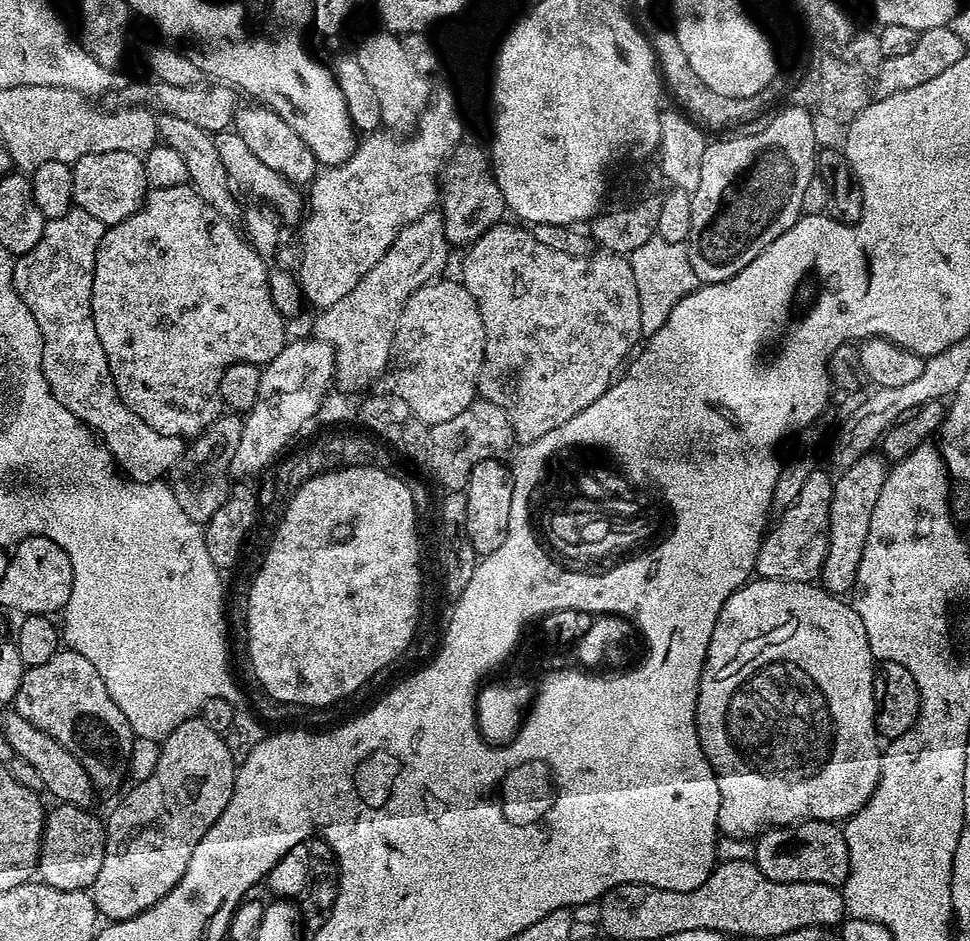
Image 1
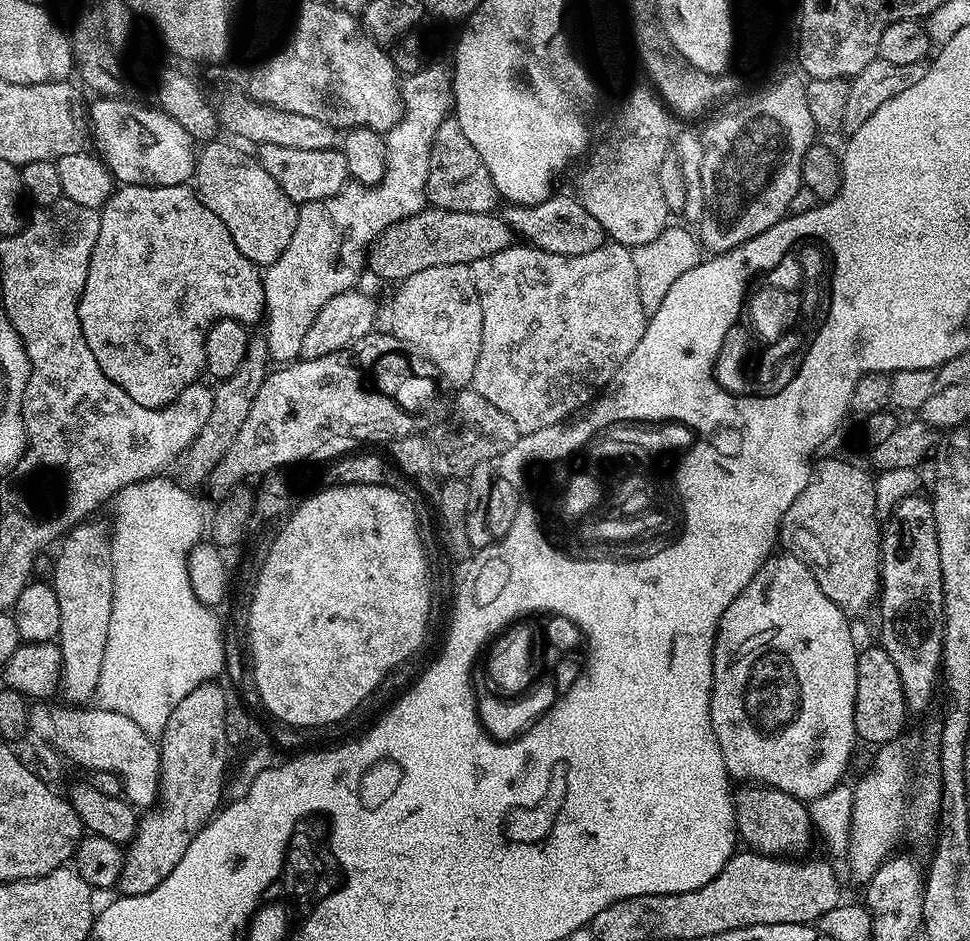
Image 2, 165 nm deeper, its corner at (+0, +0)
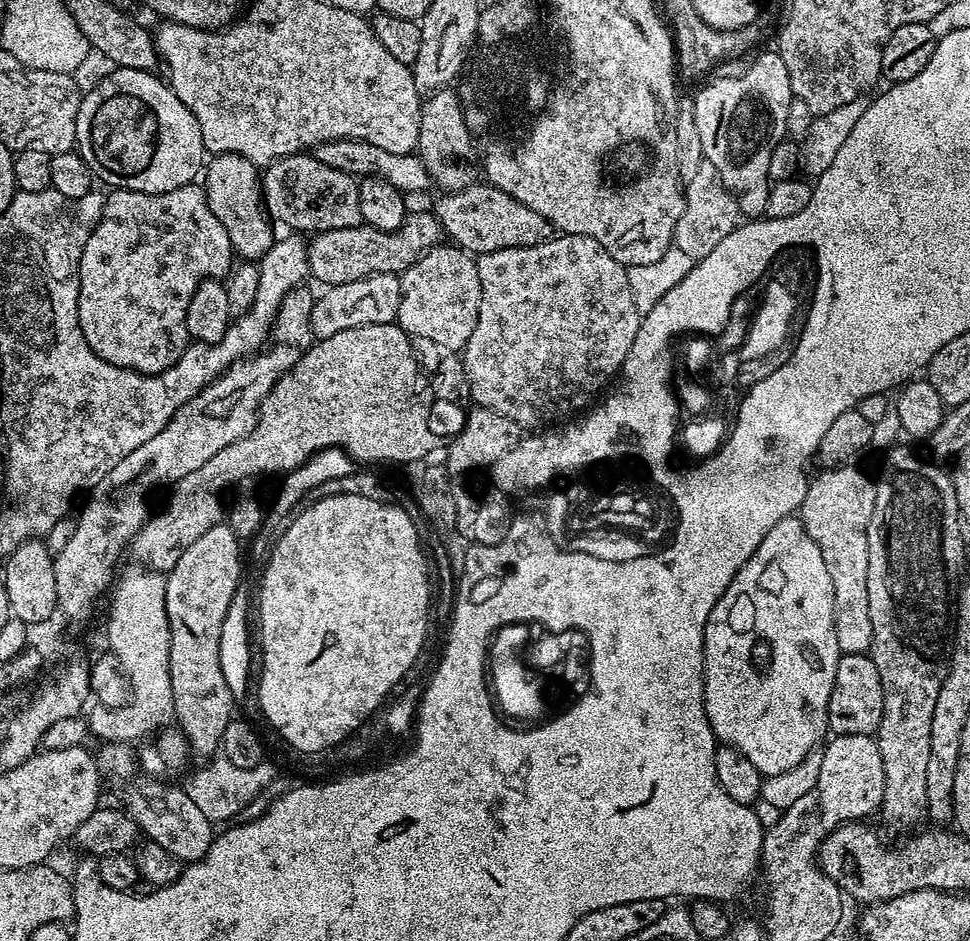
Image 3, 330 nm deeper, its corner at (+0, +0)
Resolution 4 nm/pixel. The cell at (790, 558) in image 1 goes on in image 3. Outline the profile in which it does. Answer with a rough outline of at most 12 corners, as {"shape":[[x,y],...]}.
{"shape":[[820,470],[798,513],[834,582],[843,654],[867,653],[876,480]]}

